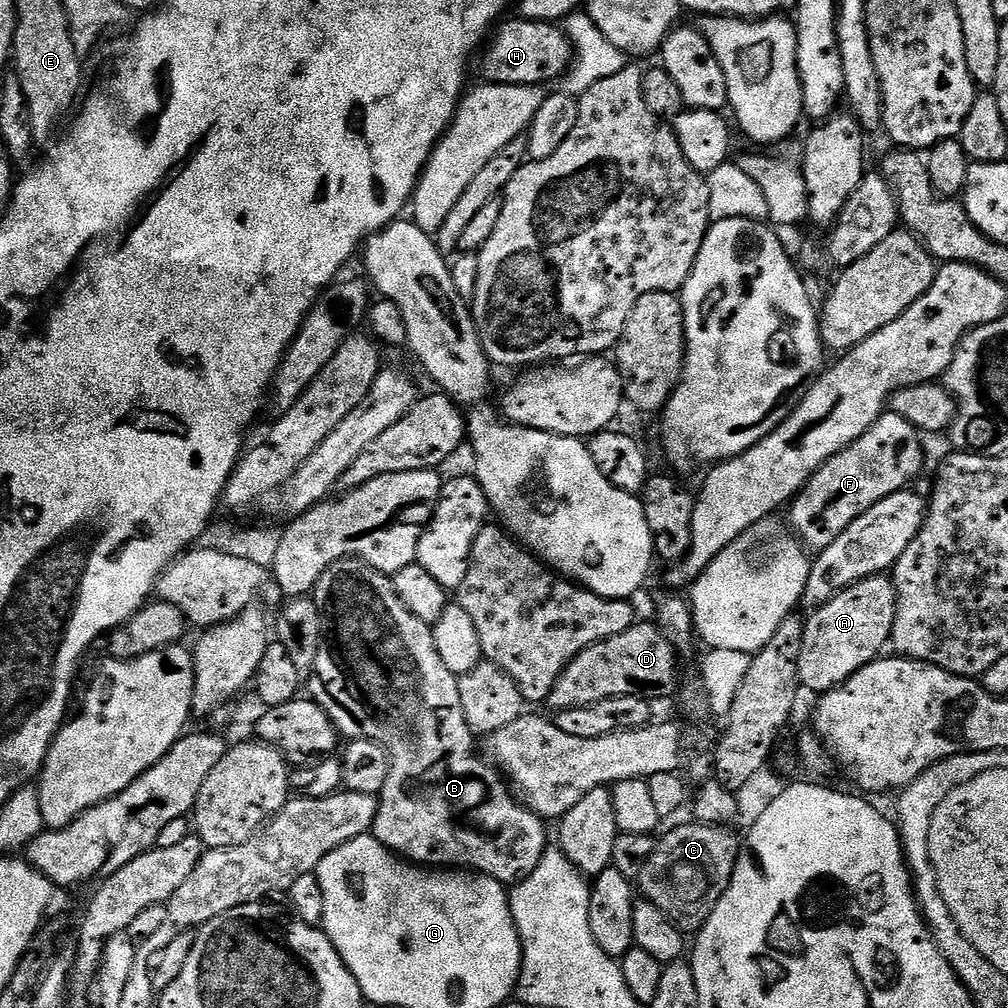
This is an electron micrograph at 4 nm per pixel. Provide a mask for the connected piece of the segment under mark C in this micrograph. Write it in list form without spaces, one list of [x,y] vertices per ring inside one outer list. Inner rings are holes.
[[[687,823],[670,829],[664,837],[661,835],[657,839],[654,854],[650,854],[650,862],[646,862],[642,869],[638,888],[643,899],[658,906],[677,928],[698,930],[710,918],[712,907],[730,886],[742,840],[728,826]]]

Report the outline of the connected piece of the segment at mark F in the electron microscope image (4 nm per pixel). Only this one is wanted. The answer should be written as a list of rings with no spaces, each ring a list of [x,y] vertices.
[[[885,410],[862,438],[830,458],[808,479],[804,491],[787,509],[791,531],[809,549],[830,546],[830,542],[834,542],[850,522],[866,514],[870,506],[913,483],[911,480],[924,468],[924,444],[920,439],[920,429],[897,412]]]

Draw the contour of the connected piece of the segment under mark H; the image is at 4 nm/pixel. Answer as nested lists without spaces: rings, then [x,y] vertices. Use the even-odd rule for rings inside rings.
[[[505,19],[479,53],[479,79],[490,84],[517,84],[523,88],[548,86],[551,80],[559,81],[571,68],[574,59],[567,32],[556,22],[547,24],[541,20],[515,19]]]

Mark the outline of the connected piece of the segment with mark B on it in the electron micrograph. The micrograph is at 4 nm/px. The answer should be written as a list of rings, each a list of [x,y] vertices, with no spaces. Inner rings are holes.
[[[339,560],[331,564],[316,583],[314,599],[320,605],[320,613],[324,616],[324,641],[318,650],[314,673],[315,679],[320,679],[320,684],[313,686],[310,692],[311,699],[315,700],[318,706],[322,706],[322,710],[326,710],[341,737],[348,740],[373,740],[381,744],[388,755],[388,777],[386,786],[378,797],[380,809],[374,825],[376,840],[386,845],[397,856],[417,866],[443,866],[448,870],[481,872],[483,876],[494,878],[505,886],[518,884],[521,880],[530,878],[530,874],[534,874],[534,866],[542,862],[542,854],[550,846],[548,832],[544,829],[545,821],[517,799],[509,781],[487,759],[484,761],[476,757],[477,737],[466,722],[466,714],[462,714],[462,702],[458,694],[460,681],[457,676],[450,674],[450,670],[446,670],[442,658],[438,658],[430,625],[414,618],[414,614],[410,614],[410,610],[402,606],[391,579],[385,573],[374,570],[365,560]]]

